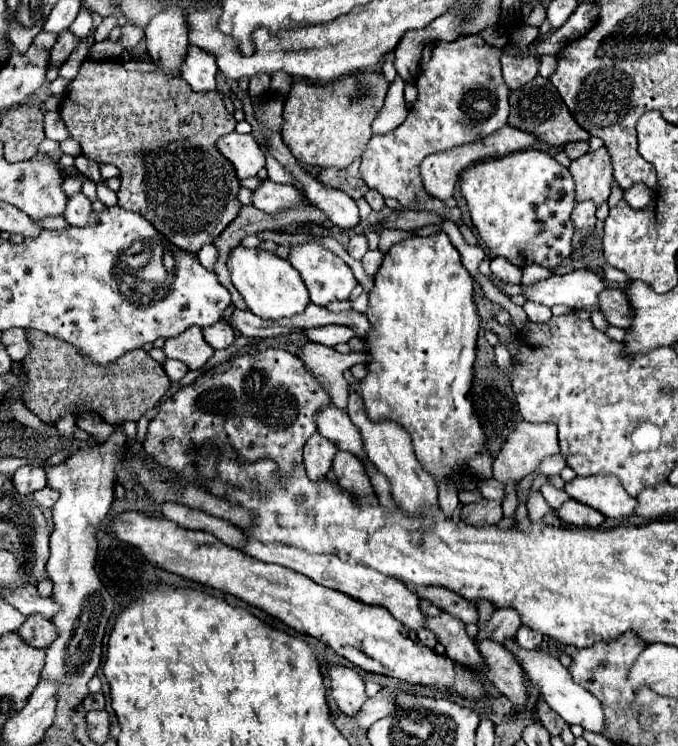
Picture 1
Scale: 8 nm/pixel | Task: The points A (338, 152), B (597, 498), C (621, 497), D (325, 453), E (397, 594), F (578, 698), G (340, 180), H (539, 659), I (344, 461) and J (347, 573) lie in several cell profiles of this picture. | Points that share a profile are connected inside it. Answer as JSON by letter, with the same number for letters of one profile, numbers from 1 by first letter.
{"A":1,"B":2,"C":2,"D":3,"E":4,"F":5,"G":6,"H":5,"I":7,"J":4}

